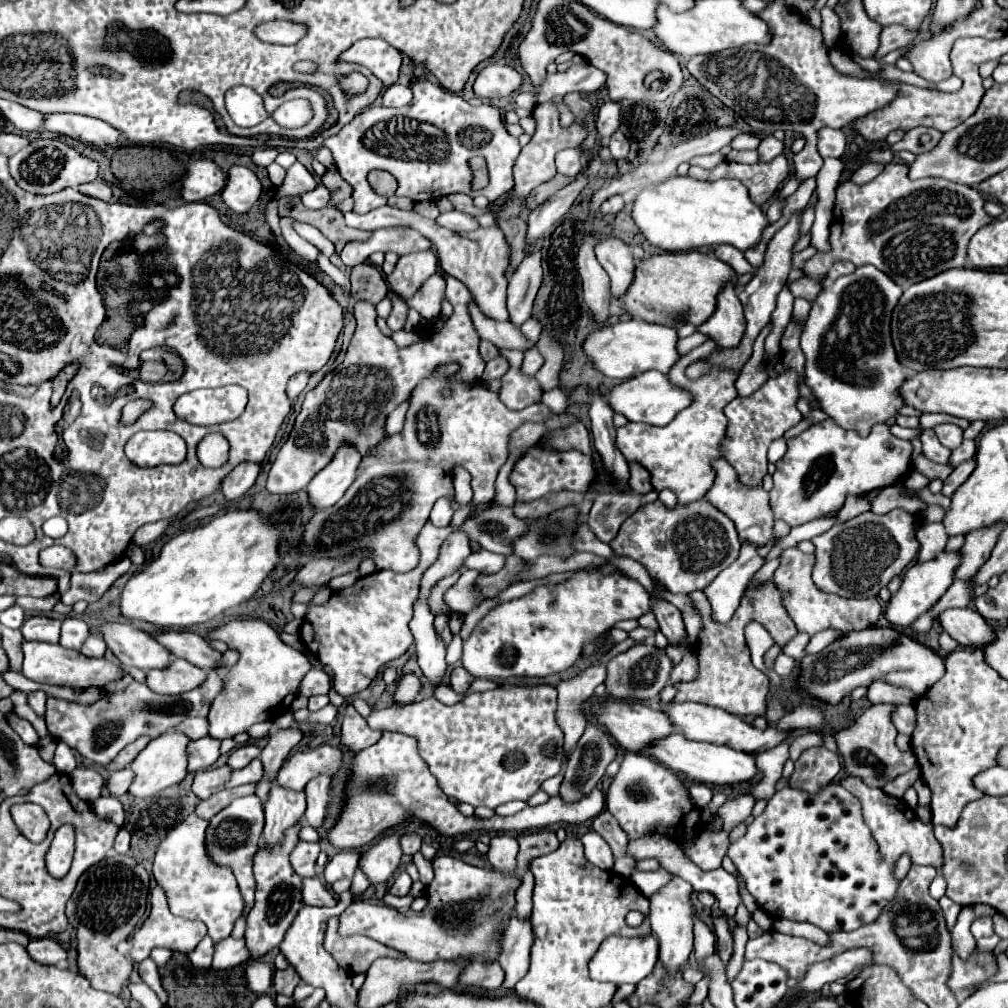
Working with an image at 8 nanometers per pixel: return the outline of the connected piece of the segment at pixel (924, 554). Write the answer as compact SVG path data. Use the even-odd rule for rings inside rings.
M921 523L917 529L917 541L921 543L917 561L929 561L935 559L947 543L947 535L945 535L945 525L943 523Z

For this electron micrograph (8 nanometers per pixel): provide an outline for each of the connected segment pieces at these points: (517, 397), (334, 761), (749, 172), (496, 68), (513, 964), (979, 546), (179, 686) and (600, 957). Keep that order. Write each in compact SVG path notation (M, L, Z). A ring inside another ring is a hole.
M501 349L499 351L500 356L505 357L509 362L509 371L507 375L503 375L503 387L501 387L501 393L499 393L499 399L513 411L521 411L533 403L537 403L539 399L539 393L541 393L541 387L539 383L521 373L521 364L524 354L519 350Z
M319 745L315 749L303 749L291 753L279 773L275 783L281 785L283 789L291 791L301 791L309 779L313 779L319 773L337 773L341 767L341 749L331 747L331 745Z
M777 155L769 163L755 163L743 165L735 161L723 161L715 169L707 171L701 167L691 167L689 177L701 181L715 181L715 179L739 179L747 189L751 199L757 205L767 203L781 187L781 183L791 175L791 163L785 155Z
M493 63L479 71L473 89L479 99L509 97L521 87L521 83L523 83L523 77L515 67L505 63Z
M517 915L511 917L509 925L503 931L501 937L501 953L499 953L499 965L505 971L505 987L513 991L515 983L523 979L529 967L529 955L533 947L535 935L533 935L533 925L531 917L519 919Z
M993 525L981 529L981 531L973 531L965 537L965 545L959 549L961 555L961 563L955 569L955 579L959 581L967 581L973 583L979 567L987 561L987 555L991 555L995 543L997 543L997 535L1003 531L1003 525Z
M173 659L173 663L163 671L153 669L147 673L147 685L151 687L151 691L161 695L187 693L199 687L203 679L207 679L207 673L183 659Z
M653 935L649 937L607 937L599 951L591 957L589 963L589 975L595 981L609 981L609 983L633 983L637 985L641 979L645 979L651 971L653 965L657 963L659 955L659 943Z

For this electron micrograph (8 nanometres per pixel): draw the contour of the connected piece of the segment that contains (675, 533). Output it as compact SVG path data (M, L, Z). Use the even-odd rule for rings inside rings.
M659 499L647 503L621 525L619 535L609 545L617 557L639 561L651 579L657 579L667 591L685 595L705 589L719 571L739 557L741 549L735 523L705 499L685 507L677 503L673 509L667 509Z

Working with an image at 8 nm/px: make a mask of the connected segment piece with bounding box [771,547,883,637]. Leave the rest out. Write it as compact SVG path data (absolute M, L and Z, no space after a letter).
M789 547L789 549L781 551L779 567L775 569L775 573L771 577L771 581L775 583L775 587L779 587L779 591L783 595L783 605L785 605L791 621L795 623L797 631L805 631L809 635L815 635L823 629L835 629L841 633L841 637L847 637L851 631L875 627L879 621L879 615L883 611L877 597L843 599L839 595L819 591L811 579L813 563L815 563L815 555L807 555L795 547Z

